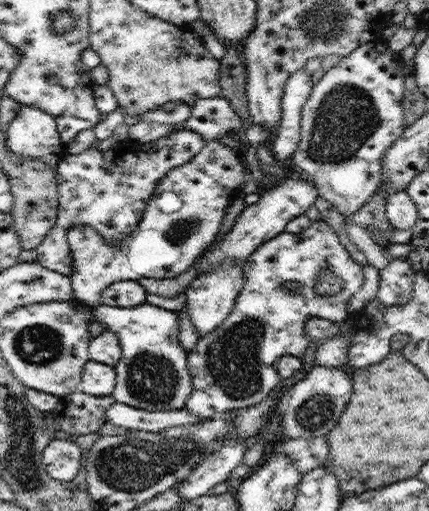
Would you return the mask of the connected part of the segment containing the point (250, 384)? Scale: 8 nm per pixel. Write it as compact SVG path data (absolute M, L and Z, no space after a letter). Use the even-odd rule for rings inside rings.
M322 219L312 221L302 232L294 234L285 230L270 241L265 241L255 249L253 254L247 256L243 263L243 270L245 270L245 285L235 299L233 311L212 332L201 336L195 348L187 354L193 392L184 406L191 414L201 419L211 419L225 411L256 406L261 400L267 398L269 393L281 385L282 381L276 373L276 361L284 355L302 357L307 349L307 341L309 341L305 330L307 319L319 317L333 322L345 320L349 317L347 303L361 289L364 282L363 266L351 258L339 242L337 233ZM323 270L331 270L343 280L343 291L339 291L337 295L315 293L315 282ZM285 283L299 283L301 290L291 292Z

